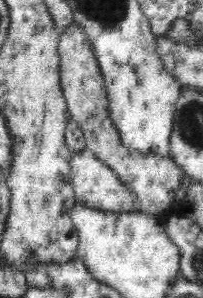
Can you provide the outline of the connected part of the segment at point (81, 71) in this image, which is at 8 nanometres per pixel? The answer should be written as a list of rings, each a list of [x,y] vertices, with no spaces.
[[[72,22],[66,26],[58,42],[60,60],[60,85],[69,109],[69,116],[78,123],[85,138],[86,148],[95,157],[107,163],[125,187],[133,190],[137,202],[135,210],[148,215],[158,215],[169,208],[175,193],[180,187],[183,169],[172,159],[161,158],[154,154],[131,152],[122,145],[119,133],[110,119],[105,81],[99,63],[95,58],[91,41],[83,31],[83,25]]]

